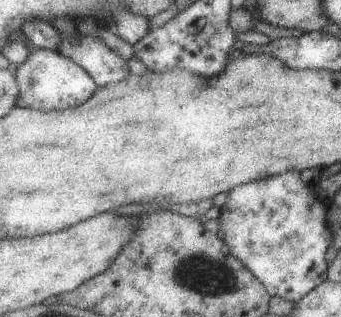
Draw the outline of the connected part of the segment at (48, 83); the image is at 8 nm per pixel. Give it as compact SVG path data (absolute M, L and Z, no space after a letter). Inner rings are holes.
M30 45L28 59L18 66L20 97L17 106L43 111L69 109L89 101L99 89L97 82L78 63L61 52L42 50Z

